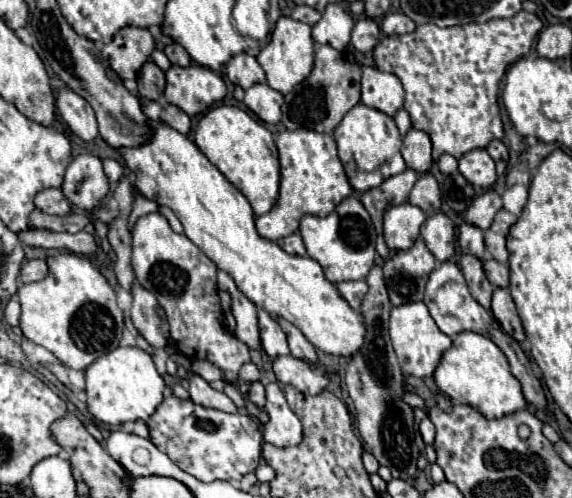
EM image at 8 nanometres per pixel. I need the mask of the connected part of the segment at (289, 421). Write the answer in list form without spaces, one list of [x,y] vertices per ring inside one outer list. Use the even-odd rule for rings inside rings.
[[[267,384],[267,416],[269,420],[263,424],[263,440],[275,446],[295,446],[301,442],[301,422],[289,410],[289,404],[277,384]]]

